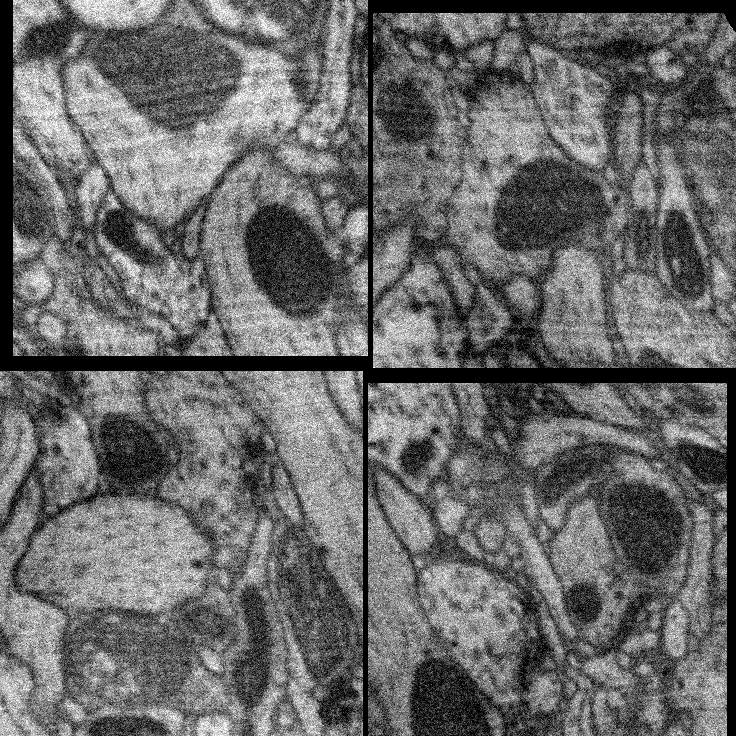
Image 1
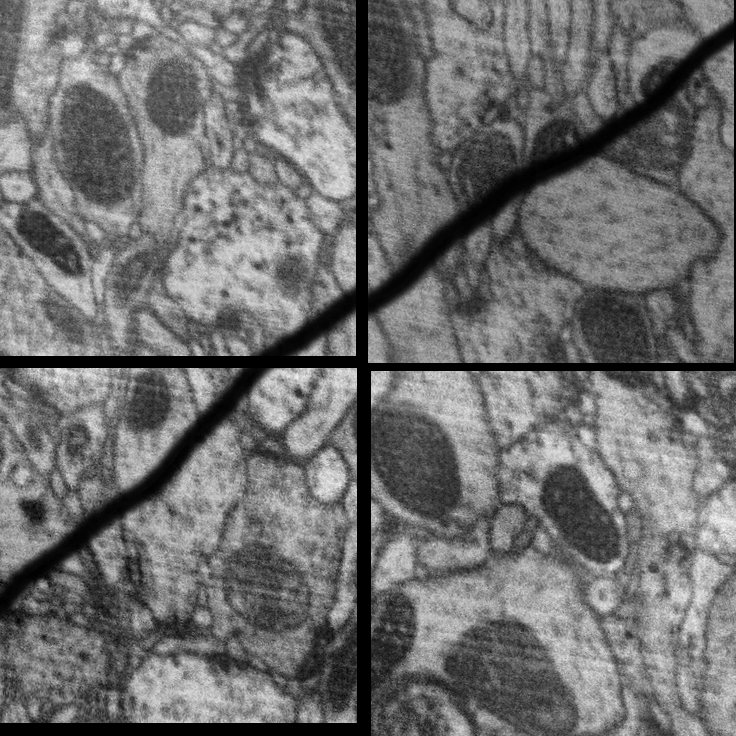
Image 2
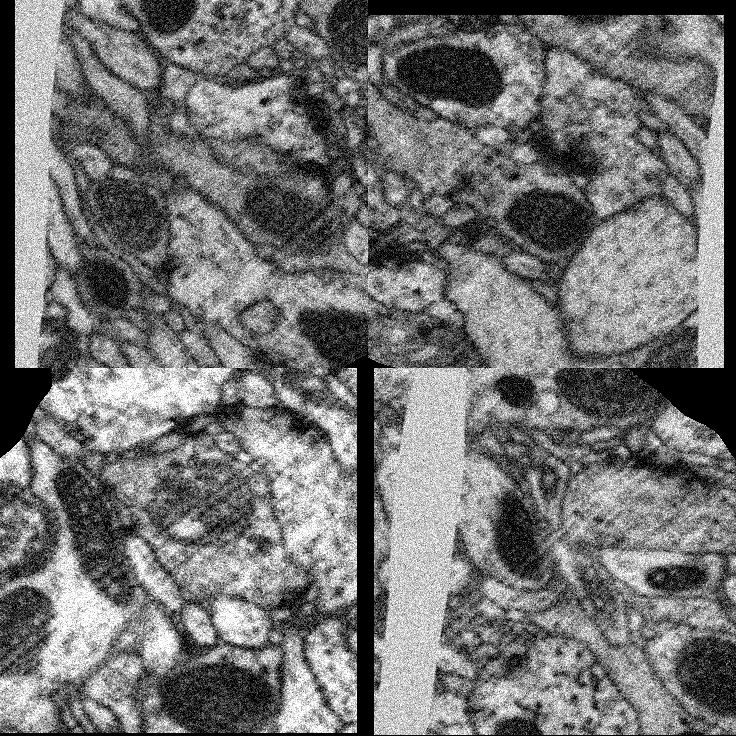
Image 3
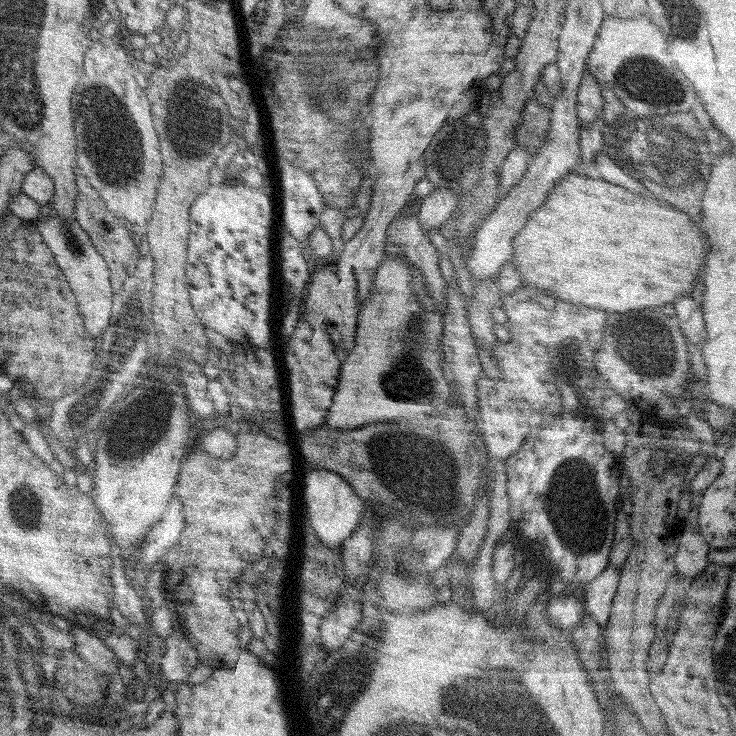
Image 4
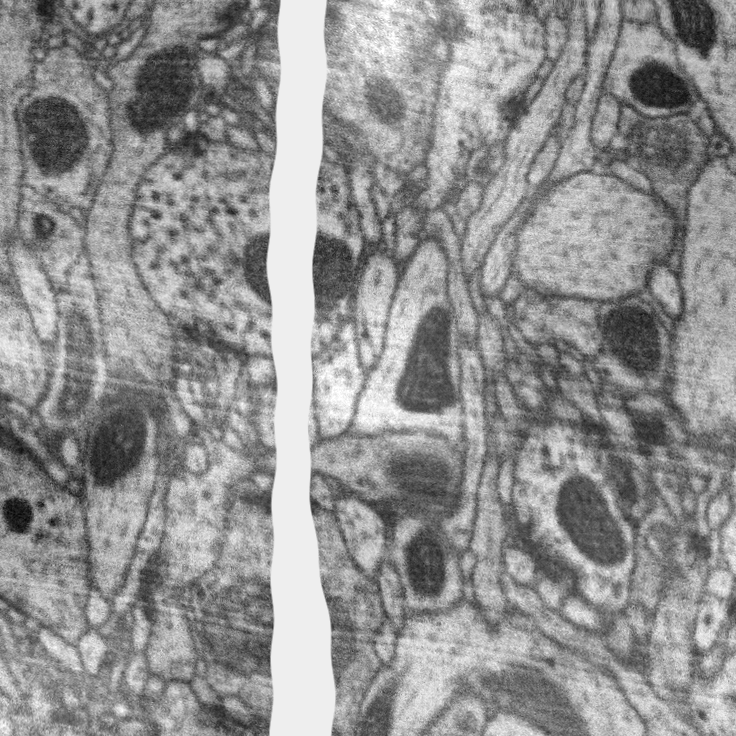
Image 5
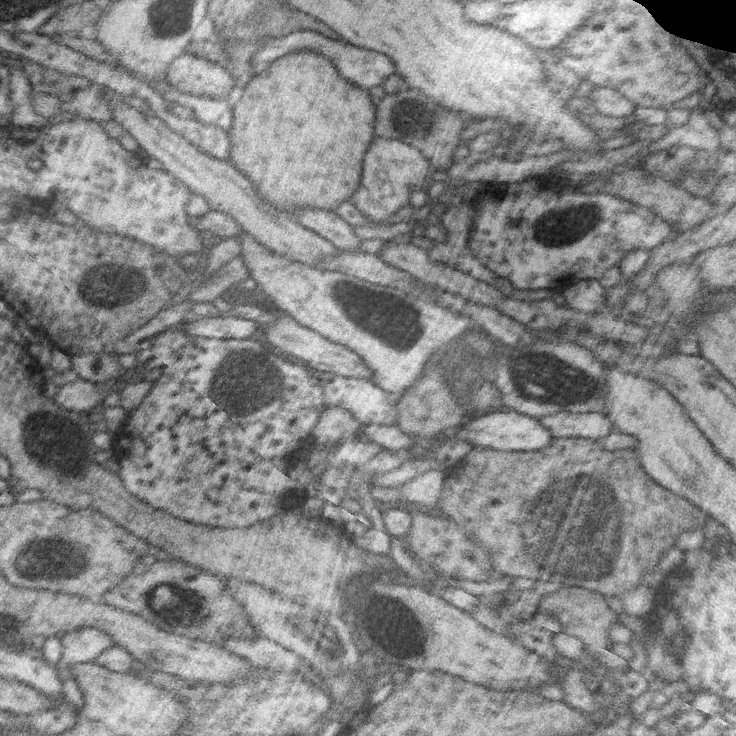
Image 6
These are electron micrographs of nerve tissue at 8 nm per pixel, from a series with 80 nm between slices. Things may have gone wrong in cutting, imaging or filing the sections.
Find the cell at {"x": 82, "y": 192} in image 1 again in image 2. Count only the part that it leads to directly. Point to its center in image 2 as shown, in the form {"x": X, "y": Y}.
{"x": 605, "y": 596}

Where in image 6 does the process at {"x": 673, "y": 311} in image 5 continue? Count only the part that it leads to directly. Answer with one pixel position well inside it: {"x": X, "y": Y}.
{"x": 366, "y": 68}

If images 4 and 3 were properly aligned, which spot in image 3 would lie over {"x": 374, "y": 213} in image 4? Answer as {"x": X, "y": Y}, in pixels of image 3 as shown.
{"x": 153, "y": 149}

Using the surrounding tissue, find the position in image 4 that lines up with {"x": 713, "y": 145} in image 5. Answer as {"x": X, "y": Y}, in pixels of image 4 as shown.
{"x": 713, "y": 153}

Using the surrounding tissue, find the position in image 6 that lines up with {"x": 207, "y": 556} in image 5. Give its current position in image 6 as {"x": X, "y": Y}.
{"x": 483, "y": 544}

